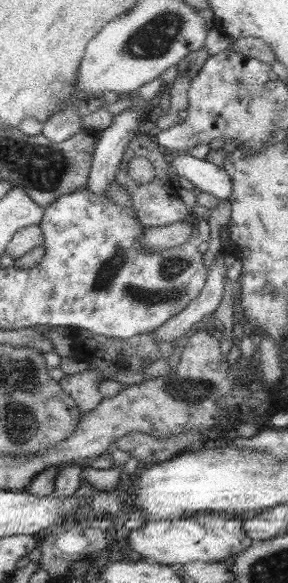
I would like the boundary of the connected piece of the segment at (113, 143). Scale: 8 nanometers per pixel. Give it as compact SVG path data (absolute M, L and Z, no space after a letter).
M125 109L113 115L109 126L99 131L89 162L90 172L85 191L103 198L109 183L114 180L127 143L136 134L139 121L148 115L139 109Z

